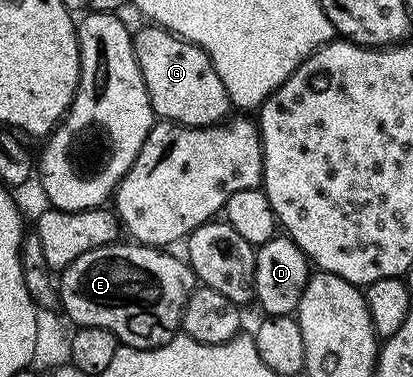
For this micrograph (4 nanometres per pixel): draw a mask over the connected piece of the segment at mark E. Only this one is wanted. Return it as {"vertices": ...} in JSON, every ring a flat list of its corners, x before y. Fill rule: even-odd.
{"vertices":[[113,243,111,245,103,245,97,249,86,251,85,254,78,255,72,263,70,263,58,277,58,301,62,306,62,313,65,318,73,326,79,327,85,325,86,327,106,327,106,331,113,333,119,340,121,346,129,349,157,349,166,343,170,343,181,332,180,320,182,319,182,311,186,307,186,299,190,299,190,295,198,287,196,274,193,273,192,268,189,267,187,260,178,258,172,254,172,251,165,251,160,247,153,247,151,245,141,245,139,243]]}

